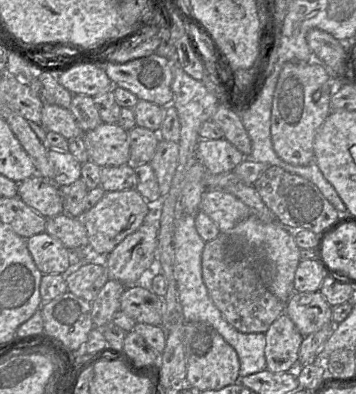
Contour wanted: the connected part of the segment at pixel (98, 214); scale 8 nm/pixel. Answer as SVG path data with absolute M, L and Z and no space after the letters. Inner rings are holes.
M135 188L106 191L103 197L80 218L86 229L89 253L95 258L107 256L126 236L149 218L149 203Z

